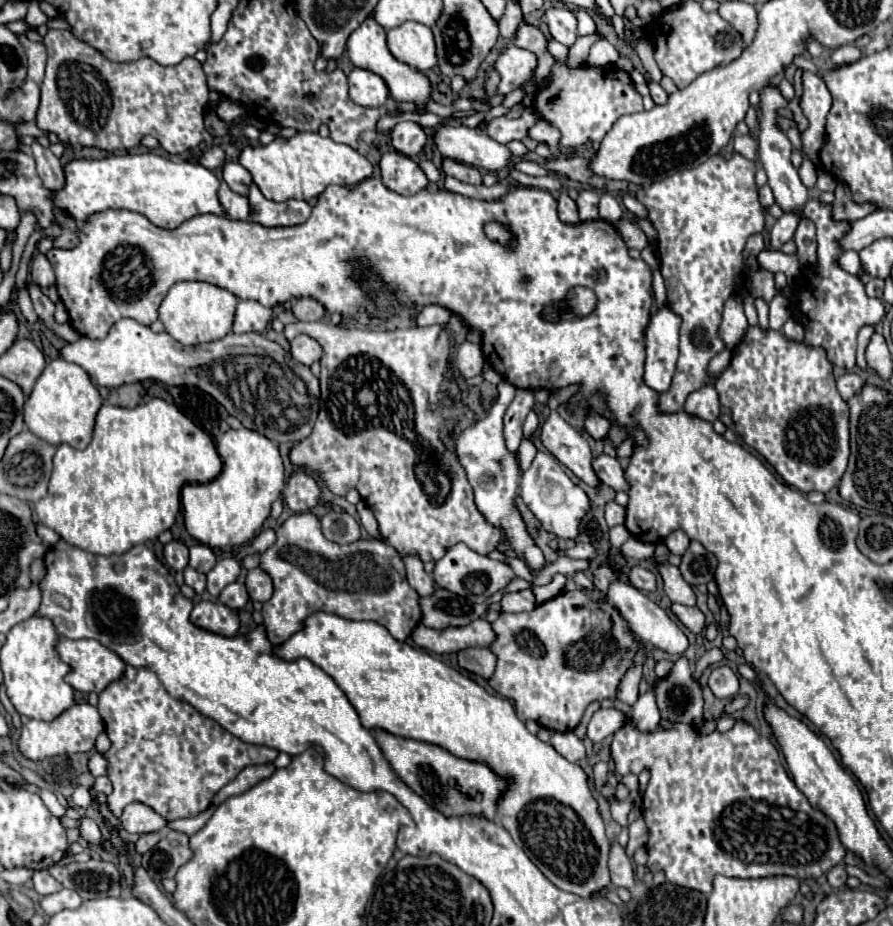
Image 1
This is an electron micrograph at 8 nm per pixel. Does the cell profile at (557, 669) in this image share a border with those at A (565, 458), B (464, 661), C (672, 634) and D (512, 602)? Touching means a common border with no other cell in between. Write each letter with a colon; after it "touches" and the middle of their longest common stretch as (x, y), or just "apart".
A: apart
B: touches (495, 661)
C: touches (625, 620)
D: touches (521, 611)

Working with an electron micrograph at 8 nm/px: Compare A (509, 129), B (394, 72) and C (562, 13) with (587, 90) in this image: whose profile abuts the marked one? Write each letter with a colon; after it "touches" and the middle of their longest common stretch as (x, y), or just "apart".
A: touches (535, 112)
B: apart
C: touches (560, 42)

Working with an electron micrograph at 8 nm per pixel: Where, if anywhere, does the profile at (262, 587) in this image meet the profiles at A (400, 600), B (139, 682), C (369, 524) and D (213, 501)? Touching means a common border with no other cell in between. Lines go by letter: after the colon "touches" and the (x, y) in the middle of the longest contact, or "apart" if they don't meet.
A: touches (271, 582)
B: apart
C: apart
D: apart

